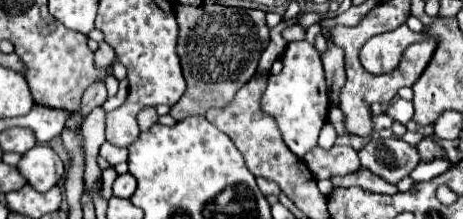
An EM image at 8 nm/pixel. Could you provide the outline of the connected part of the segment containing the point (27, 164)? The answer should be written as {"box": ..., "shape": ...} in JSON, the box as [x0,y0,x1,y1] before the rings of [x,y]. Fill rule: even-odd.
{"box":[20,146,60,192],"shape":[[[34,146],[28,150],[20,164],[20,172],[24,178],[28,178],[28,184],[34,186],[38,192],[48,192],[54,188],[60,178],[58,178],[58,154],[48,148],[48,146]]]}

